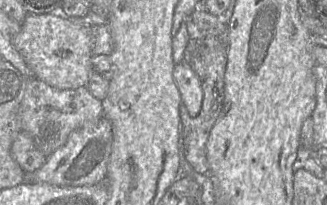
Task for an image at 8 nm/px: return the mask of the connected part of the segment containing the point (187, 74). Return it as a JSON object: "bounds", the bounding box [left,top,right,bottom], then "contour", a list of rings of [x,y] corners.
{"bounds":[173,63,202,116],"contour":[[[183,63],[176,64],[173,77],[179,89],[181,103],[187,107],[191,116],[199,113],[202,103],[201,81],[198,75]]]}

